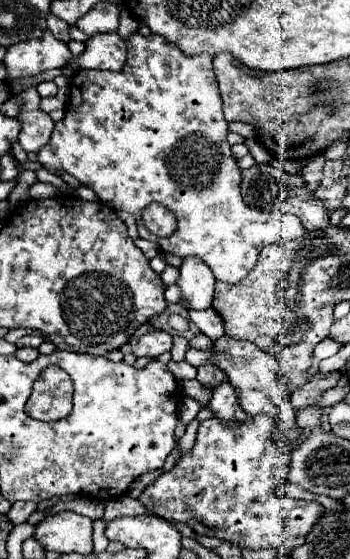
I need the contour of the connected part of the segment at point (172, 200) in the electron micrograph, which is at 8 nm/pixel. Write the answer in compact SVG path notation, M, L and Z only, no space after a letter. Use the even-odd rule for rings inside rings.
M132 33L126 45L128 45L128 59L126 59L126 65L124 65L122 71L118 71L118 73L112 73L112 71L76 71L76 75L72 77L72 83L70 83L70 101L66 105L66 117L54 125L50 143L44 145L38 151L38 163L44 169L48 169L50 173L62 173L64 171L64 173L74 175L78 181L82 181L82 185L90 187L100 197L102 203L110 203L116 211L128 211L128 213L132 213L136 217L136 221L138 221L139 237L158 243L164 253L174 253L178 257L196 255L196 257L200 257L212 269L216 281L238 283L238 281L242 281L248 275L248 271L252 271L252 267L254 267L254 263L258 259L258 253L264 247L276 245L276 243L284 243L284 241L292 241L292 239L298 239L298 237L304 237L308 231L304 229L304 225L300 223L300 219L296 219L296 215L292 215L292 213L284 213L284 211L278 211L278 213L262 213L262 211L256 211L256 209L250 209L250 207L244 205L242 195L240 195L242 175L240 175L240 169L238 169L236 159L230 153L230 145L226 141L228 123L226 123L226 119L222 115L222 99L220 99L218 83L216 83L216 77L214 77L214 69L212 69L212 55L202 53L202 55L188 57L174 43L168 43L160 35L144 37L140 33ZM150 203L160 203L164 207L168 207L168 211L172 211L176 215L178 227L176 227L176 231L170 237L158 237L158 235L154 235L154 233L150 233L146 229L146 225L142 221L142 211Z

